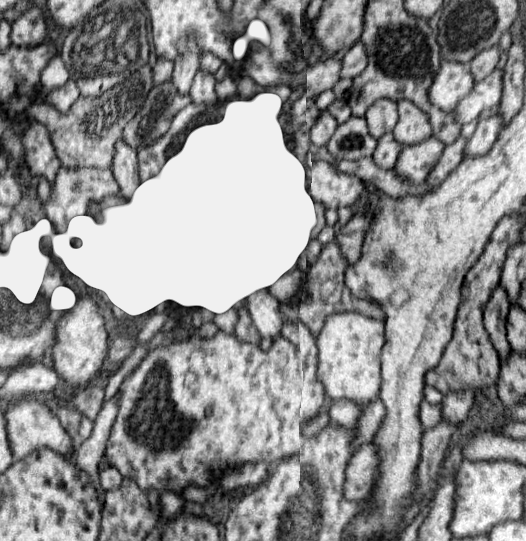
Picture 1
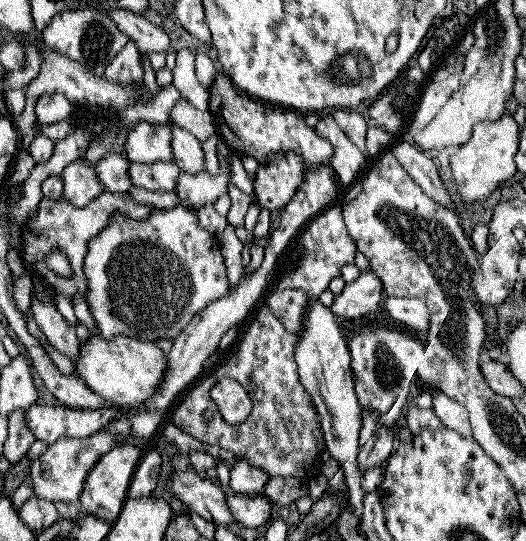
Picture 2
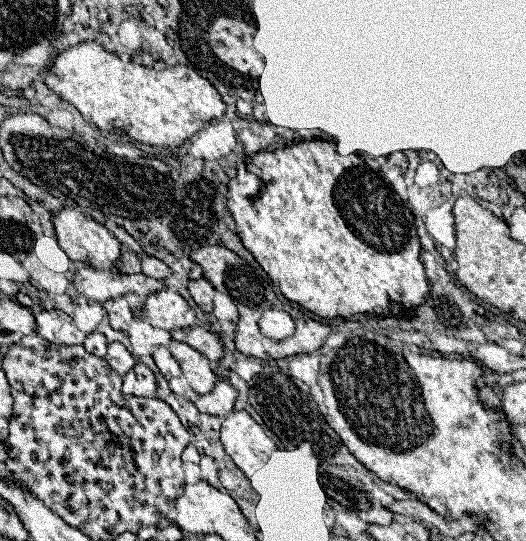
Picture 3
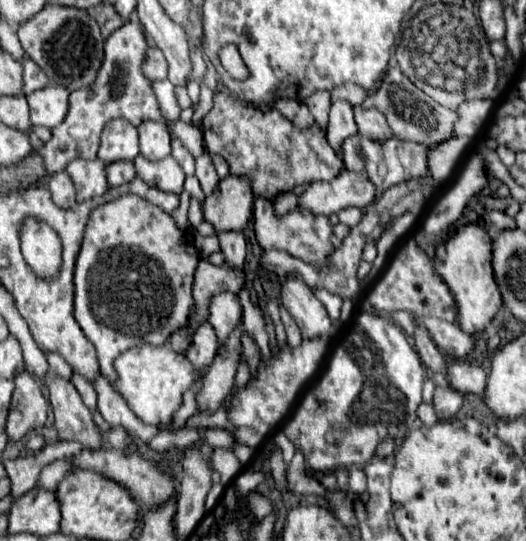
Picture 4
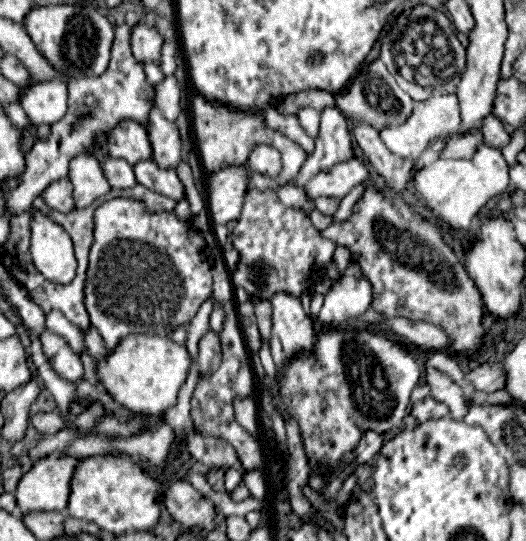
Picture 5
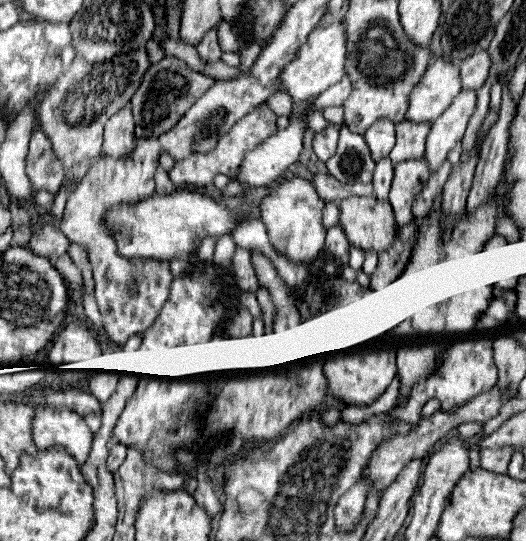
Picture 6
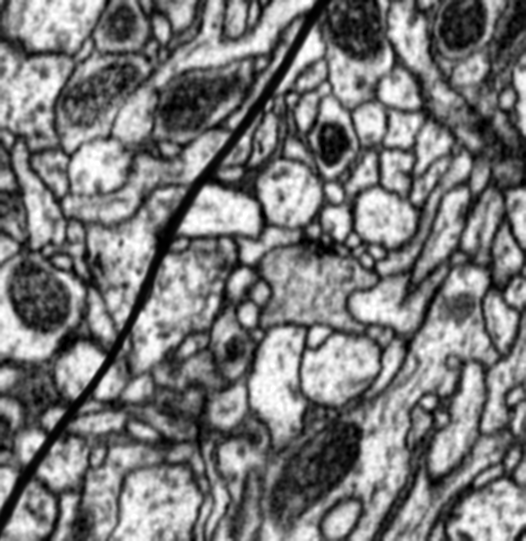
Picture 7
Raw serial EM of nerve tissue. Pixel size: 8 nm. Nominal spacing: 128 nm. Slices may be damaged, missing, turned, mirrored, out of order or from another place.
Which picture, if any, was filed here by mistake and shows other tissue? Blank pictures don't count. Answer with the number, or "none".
3

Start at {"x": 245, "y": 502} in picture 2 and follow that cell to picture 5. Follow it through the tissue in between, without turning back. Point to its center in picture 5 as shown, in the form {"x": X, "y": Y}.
{"x": 238, "y": 531}

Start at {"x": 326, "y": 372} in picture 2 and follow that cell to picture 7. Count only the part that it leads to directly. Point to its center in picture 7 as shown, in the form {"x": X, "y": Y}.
{"x": 290, "y": 193}

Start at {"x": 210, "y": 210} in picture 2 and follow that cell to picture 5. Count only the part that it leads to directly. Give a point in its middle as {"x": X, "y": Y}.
{"x": 183, "y": 212}

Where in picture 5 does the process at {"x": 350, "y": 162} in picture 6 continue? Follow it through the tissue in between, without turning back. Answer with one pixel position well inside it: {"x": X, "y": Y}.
{"x": 147, "y": 174}

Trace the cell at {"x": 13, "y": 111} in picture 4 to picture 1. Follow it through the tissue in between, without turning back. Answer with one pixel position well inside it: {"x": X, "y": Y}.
{"x": 488, "y": 131}

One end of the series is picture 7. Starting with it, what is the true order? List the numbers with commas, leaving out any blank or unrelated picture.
7, 6, 1, 4, 5, 2

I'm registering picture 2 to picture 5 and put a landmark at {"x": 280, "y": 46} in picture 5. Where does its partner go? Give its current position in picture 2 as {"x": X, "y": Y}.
{"x": 321, "y": 53}

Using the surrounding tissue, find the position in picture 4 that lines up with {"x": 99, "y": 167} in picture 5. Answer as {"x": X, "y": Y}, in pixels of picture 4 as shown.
{"x": 93, "y": 169}

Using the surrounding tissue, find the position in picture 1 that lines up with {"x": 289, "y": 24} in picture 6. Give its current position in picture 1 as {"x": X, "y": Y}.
{"x": 292, "y": 26}

